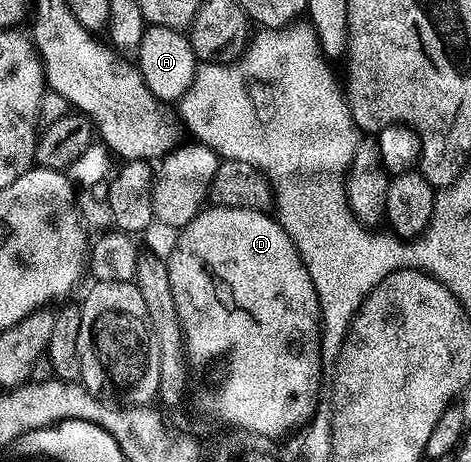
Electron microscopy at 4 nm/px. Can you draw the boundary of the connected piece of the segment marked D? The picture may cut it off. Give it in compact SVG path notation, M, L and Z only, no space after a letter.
M204 206L202 211L193 217L178 232L175 248L166 256L169 269L169 286L173 288L173 301L177 305L177 317L183 330L183 345L188 360L195 363L207 363L210 359L219 359L227 355L227 376L222 376L223 399L227 399L227 411L231 411L231 419L239 419L239 423L247 423L247 427L259 427L259 431L272 431L276 437L283 437L290 431L298 432L310 420L317 410L315 402L319 399L319 378L323 375L324 356L321 354L321 324L319 322L319 302L317 289L313 289L313 281L309 277L309 269L301 261L295 243L285 233L279 220L266 211L253 209L233 209L232 207Z

